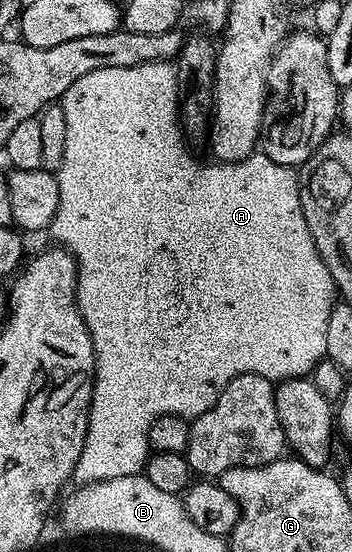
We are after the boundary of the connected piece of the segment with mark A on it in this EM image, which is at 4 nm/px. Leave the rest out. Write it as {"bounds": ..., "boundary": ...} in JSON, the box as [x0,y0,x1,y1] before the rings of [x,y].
{"bounds":[48,62,336,483],"boundary":[[[145,62],[132,68],[100,68],[96,72],[88,72],[88,76],[80,76],[67,88],[64,95],[66,102],[66,147],[62,150],[62,167],[56,170],[58,179],[58,191],[60,200],[58,201],[58,214],[51,220],[48,227],[48,234],[55,238],[57,245],[61,249],[74,255],[78,263],[78,310],[82,313],[86,326],[90,329],[90,335],[94,341],[94,395],[90,398],[90,428],[86,434],[86,447],[80,456],[77,465],[74,466],[73,477],[81,480],[83,483],[103,482],[112,480],[120,476],[132,476],[145,471],[146,459],[150,457],[150,429],[152,424],[160,416],[165,414],[179,414],[181,418],[193,420],[198,418],[208,408],[216,404],[222,389],[228,385],[233,378],[239,378],[241,374],[259,374],[271,380],[285,380],[289,378],[305,378],[313,371],[319,361],[326,358],[326,345],[328,344],[329,320],[336,305],[336,287],[320,252],[312,238],[312,232],[304,218],[304,208],[302,207],[302,188],[300,178],[291,167],[284,164],[276,164],[265,153],[255,152],[243,162],[231,162],[229,164],[213,164],[214,166],[201,166],[192,155],[186,151],[186,142],[182,139],[184,135],[183,127],[180,125],[180,94],[178,98],[178,82],[180,86],[180,74],[177,69],[173,70],[170,62]]]}

